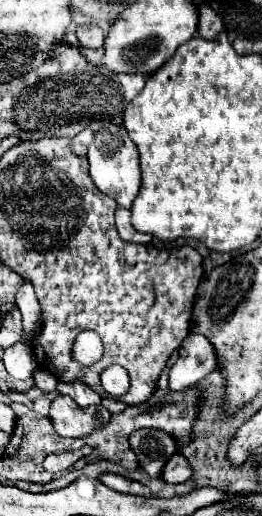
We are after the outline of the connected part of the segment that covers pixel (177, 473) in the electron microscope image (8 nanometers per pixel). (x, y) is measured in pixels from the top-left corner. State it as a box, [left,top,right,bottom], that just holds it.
[161,453,193,483]

